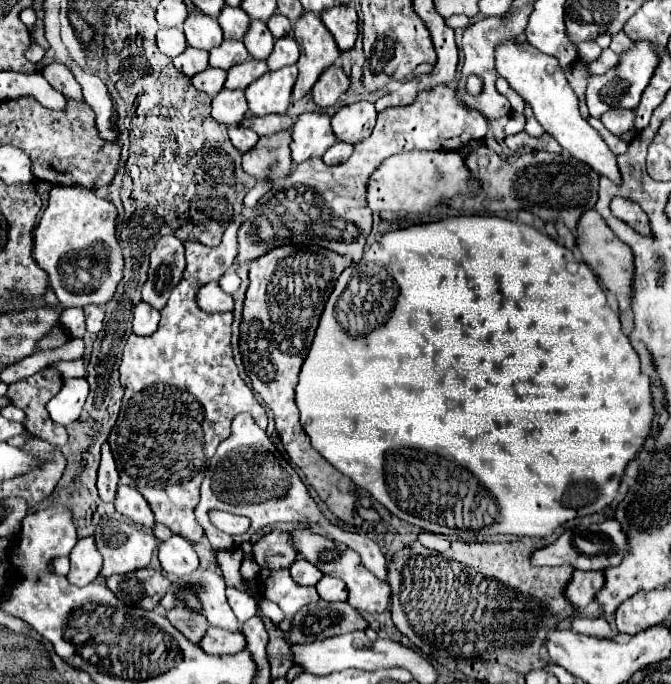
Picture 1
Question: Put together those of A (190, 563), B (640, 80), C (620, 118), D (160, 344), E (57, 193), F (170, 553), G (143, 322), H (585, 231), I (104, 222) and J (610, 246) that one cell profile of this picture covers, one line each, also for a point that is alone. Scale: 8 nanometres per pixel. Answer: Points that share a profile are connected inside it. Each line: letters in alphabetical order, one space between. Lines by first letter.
A F
B
C
D
E I
G
H J

